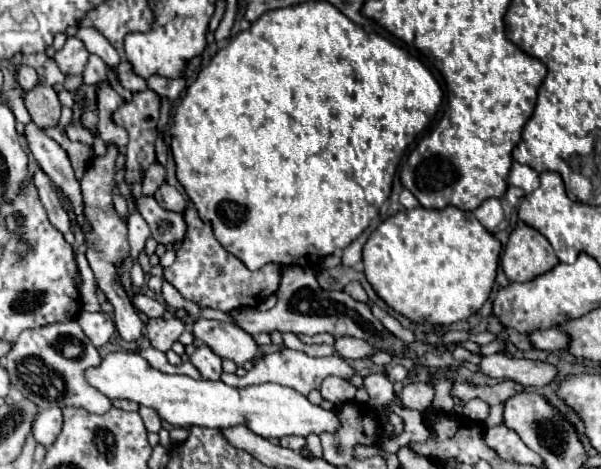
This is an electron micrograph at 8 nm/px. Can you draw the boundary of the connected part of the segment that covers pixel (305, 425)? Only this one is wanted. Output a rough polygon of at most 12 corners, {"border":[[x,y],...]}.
{"border":[[133,352],[87,368],[107,398],[171,426],[263,438],[335,434],[335,410],[289,386],[169,376]]}

